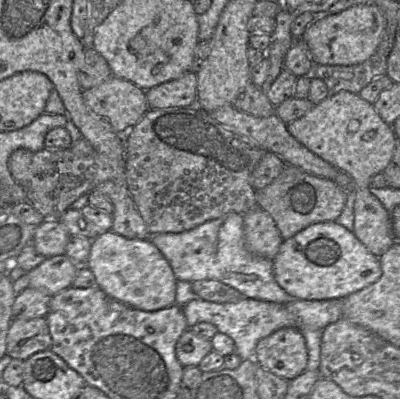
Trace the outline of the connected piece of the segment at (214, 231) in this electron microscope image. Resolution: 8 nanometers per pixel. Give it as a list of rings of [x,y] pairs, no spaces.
[[[228,213],[181,233],[154,234],[151,236],[151,242],[166,258],[177,281],[216,280],[234,288],[243,298],[280,304],[294,300],[275,281],[272,260],[254,255],[246,248],[242,215]]]

